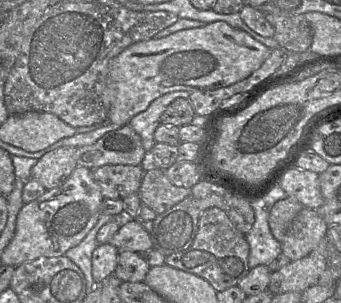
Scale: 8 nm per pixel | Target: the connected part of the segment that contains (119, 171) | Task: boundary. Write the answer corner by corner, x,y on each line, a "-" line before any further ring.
104,165
93,170
93,177
106,199
121,199
139,191
145,169
141,165

